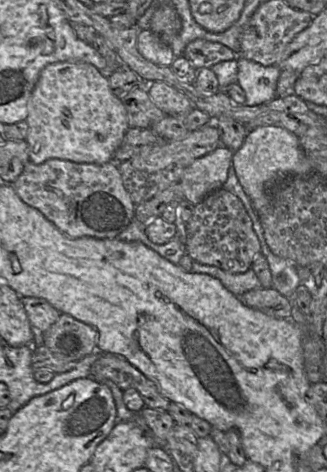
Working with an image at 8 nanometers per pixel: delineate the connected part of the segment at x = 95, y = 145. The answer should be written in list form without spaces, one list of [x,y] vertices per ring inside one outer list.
[[[64,61],[48,64],[40,73],[39,79],[28,101],[28,116],[26,118],[28,124],[28,133],[25,138],[28,144],[28,154],[30,161],[34,164],[42,164],[48,159],[57,158],[61,160],[69,160],[76,163],[94,163],[105,164],[114,161],[114,154],[119,148],[129,125],[127,120],[127,111],[121,99],[115,96],[110,88],[108,77],[106,77],[95,66],[85,62]]]

